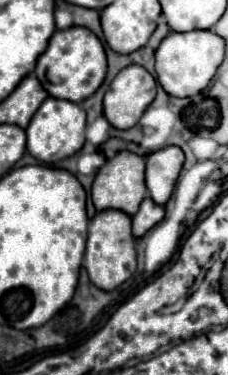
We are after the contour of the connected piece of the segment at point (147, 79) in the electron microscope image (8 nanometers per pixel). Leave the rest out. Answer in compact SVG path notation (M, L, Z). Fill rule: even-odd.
M127 65L105 93L105 117L117 129L131 129L157 95L157 81L141 65Z

